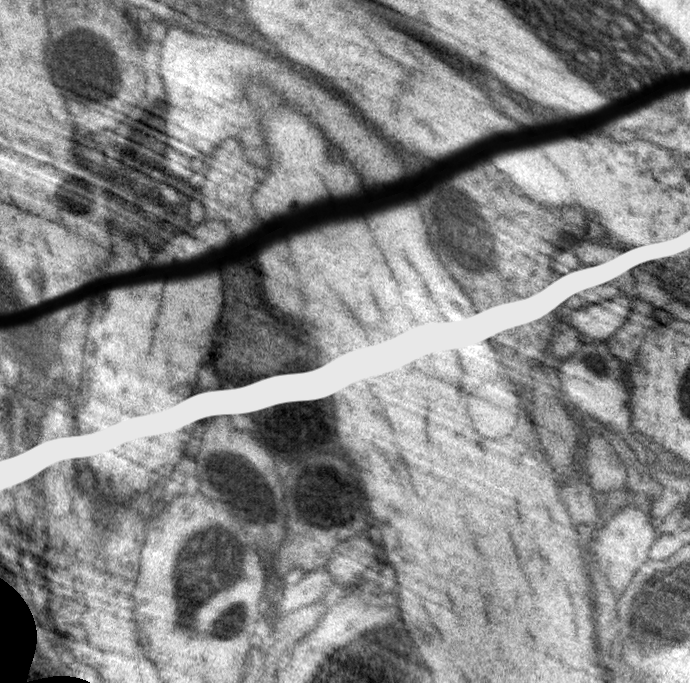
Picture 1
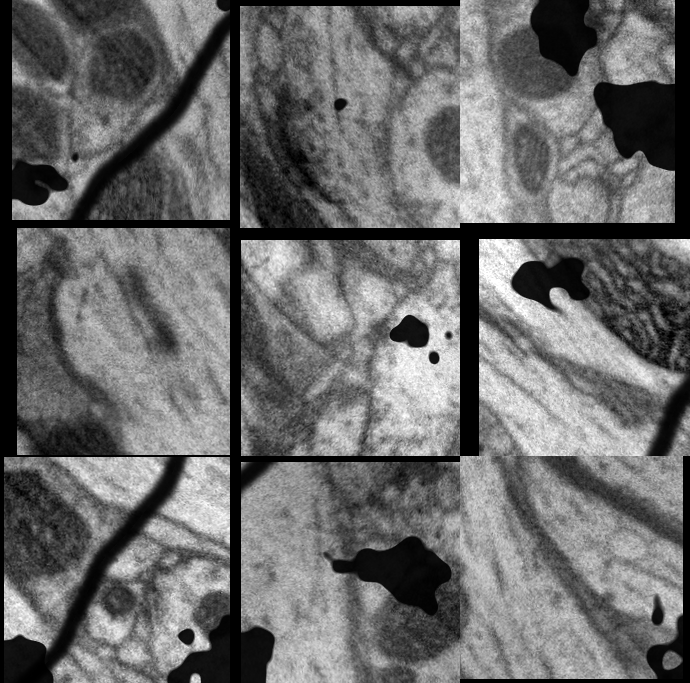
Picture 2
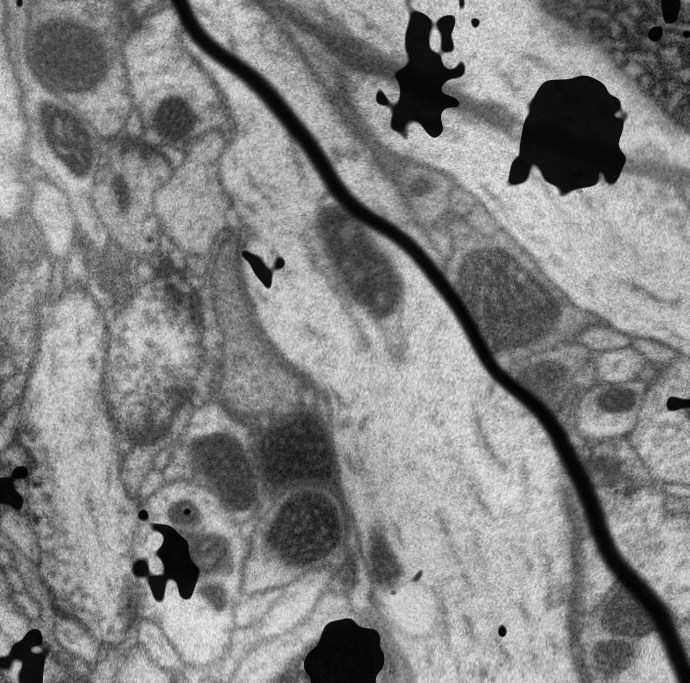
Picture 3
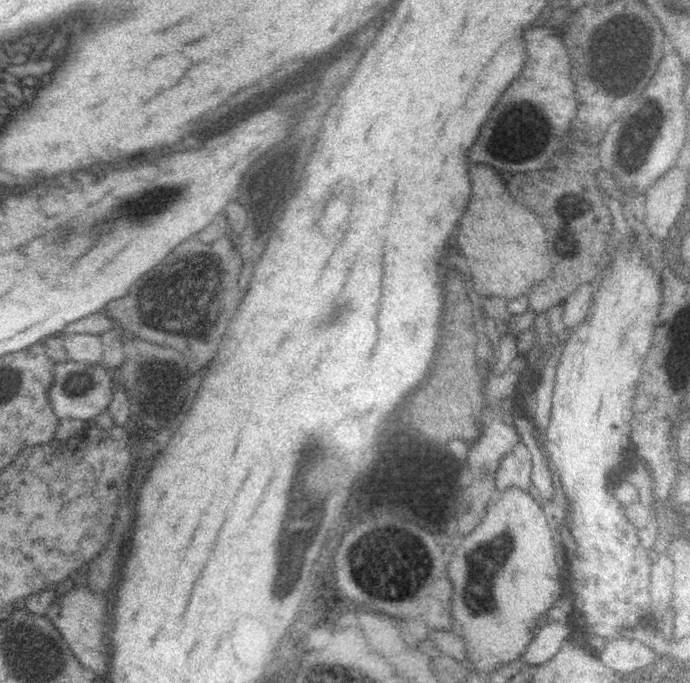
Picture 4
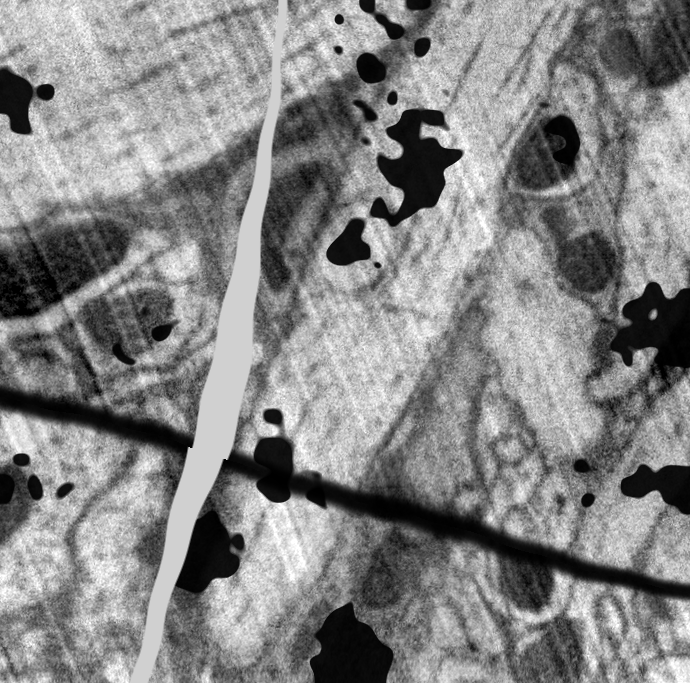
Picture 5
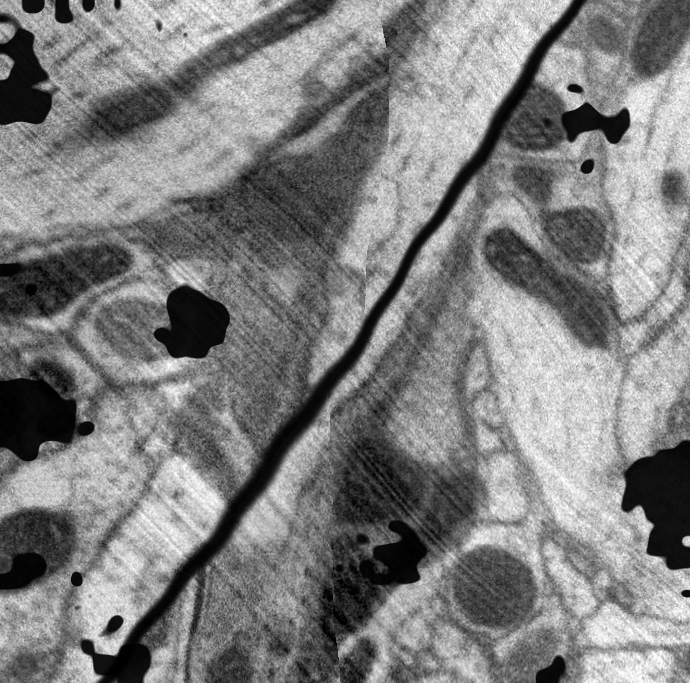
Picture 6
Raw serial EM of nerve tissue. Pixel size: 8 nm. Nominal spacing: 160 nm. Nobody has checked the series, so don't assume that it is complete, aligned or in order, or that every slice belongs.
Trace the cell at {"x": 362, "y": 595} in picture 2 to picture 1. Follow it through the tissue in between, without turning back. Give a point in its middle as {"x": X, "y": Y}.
{"x": 621, "y": 547}

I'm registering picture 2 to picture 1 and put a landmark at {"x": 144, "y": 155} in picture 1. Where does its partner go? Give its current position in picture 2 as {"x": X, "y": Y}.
{"x": 593, "y": 146}

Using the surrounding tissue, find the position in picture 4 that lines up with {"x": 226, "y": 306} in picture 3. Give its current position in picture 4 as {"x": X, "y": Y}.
{"x": 458, "y": 323}

